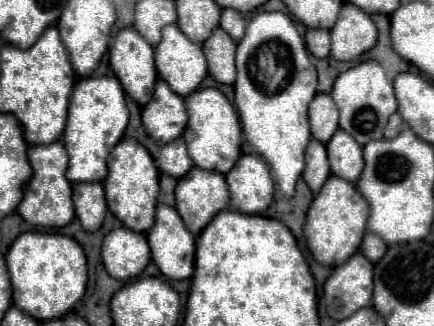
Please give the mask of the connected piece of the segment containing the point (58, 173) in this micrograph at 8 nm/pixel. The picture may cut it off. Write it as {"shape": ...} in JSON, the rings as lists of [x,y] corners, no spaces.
{"shape":[[[53,141],[49,145],[31,145],[27,149],[27,159],[33,169],[31,179],[21,187],[23,199],[17,207],[19,215],[31,223],[41,227],[63,227],[71,223],[75,217],[73,203],[71,203],[71,183],[65,179],[67,169],[67,151],[61,141]]]}

